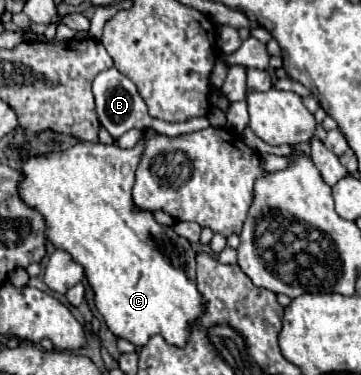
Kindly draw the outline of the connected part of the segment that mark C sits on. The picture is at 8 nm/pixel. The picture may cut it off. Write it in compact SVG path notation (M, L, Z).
M140 139L132 149L122 149L116 145L104 145L104 143L78 143L66 151L54 151L50 155L44 157L24 157L24 165L22 165L22 173L24 173L24 181L20 183L20 197L26 205L38 209L44 219L46 219L46 237L54 243L56 249L64 249L68 251L74 261L78 261L84 267L86 279L94 289L94 301L98 311L102 313L108 329L120 337L126 339L130 343L134 343L136 347L146 345L146 341L154 335L162 335L166 343L182 347L186 345L186 337L190 337L190 325L194 325L194 321L198 321L198 317L202 317L202 313L206 313L206 303L202 301L202 295L196 289L196 253L190 245L188 239L176 235L170 227L164 227L160 223L156 223L154 215L150 211L140 211L140 213L132 213L132 185L134 185L134 171L138 167L138 161L142 157L142 149L144 149L144 139Z

